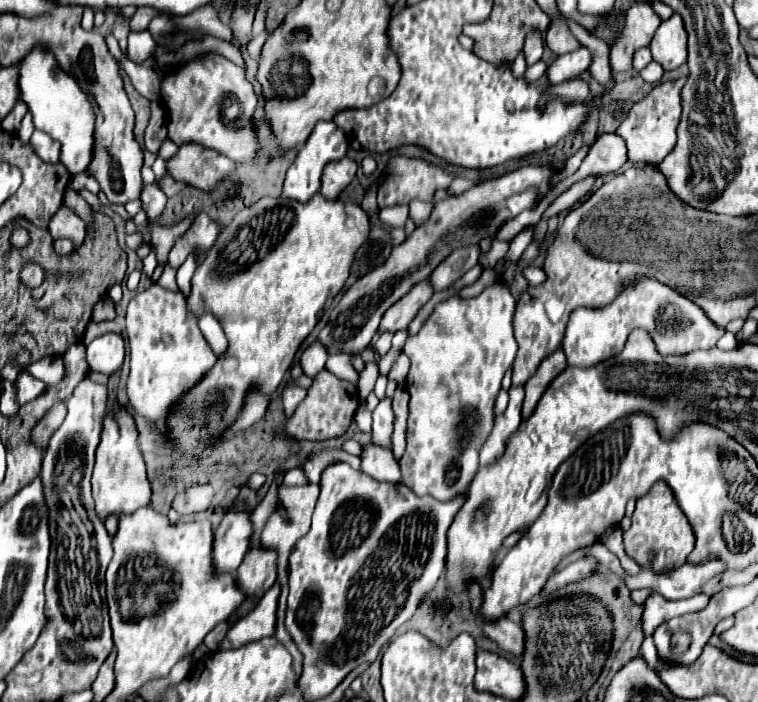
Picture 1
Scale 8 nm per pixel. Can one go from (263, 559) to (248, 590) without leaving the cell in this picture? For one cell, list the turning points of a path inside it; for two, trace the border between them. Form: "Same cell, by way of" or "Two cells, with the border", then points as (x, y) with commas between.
Same cell, by way of (251, 587)

